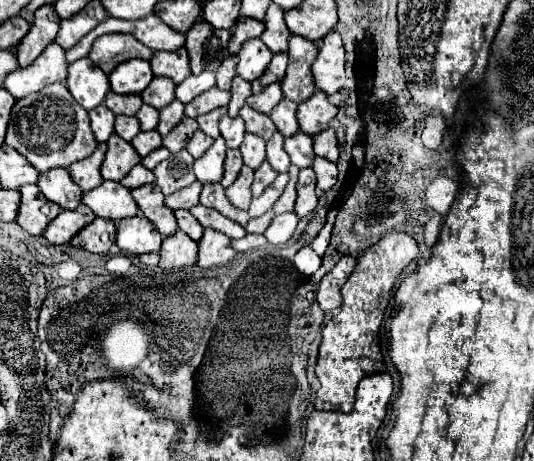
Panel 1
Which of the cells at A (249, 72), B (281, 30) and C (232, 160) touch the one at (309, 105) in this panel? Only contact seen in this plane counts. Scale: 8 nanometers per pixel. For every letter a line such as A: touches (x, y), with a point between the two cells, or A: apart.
A: apart
B: apart
C: apart

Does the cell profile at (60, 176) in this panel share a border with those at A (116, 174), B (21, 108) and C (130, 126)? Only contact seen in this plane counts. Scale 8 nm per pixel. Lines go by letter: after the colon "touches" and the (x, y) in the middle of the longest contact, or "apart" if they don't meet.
A: apart
B: touches (53, 169)
C: apart

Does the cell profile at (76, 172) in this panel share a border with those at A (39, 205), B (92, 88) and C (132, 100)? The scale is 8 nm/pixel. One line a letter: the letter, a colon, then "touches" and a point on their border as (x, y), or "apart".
A: apart
B: apart
C: apart

